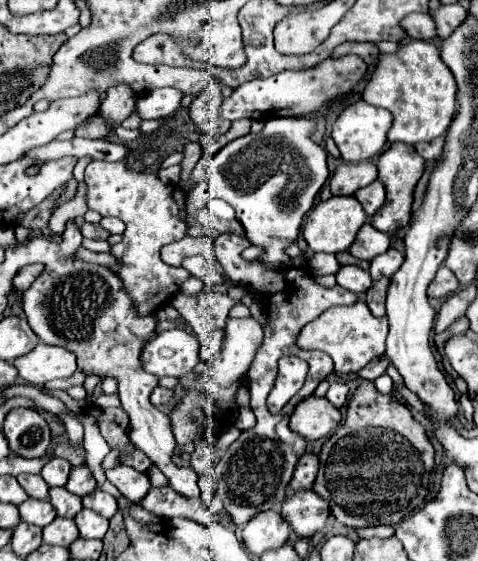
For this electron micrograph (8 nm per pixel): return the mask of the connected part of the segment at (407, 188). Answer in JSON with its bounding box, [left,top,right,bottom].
[371,144,425,232]

